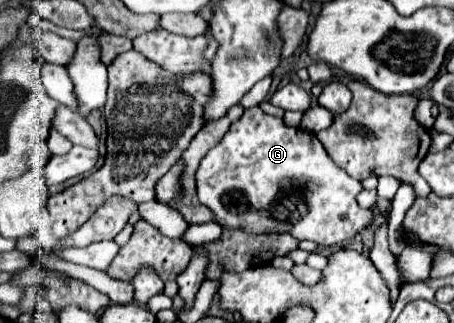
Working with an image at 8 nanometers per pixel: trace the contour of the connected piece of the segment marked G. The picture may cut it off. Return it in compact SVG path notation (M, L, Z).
M251 107L251 109L245 109L245 113L241 115L241 119L237 119L235 123L231 123L231 129L225 133L225 137L203 157L197 173L195 173L195 179L197 179L197 197L199 201L209 207L215 215L215 223L225 227L225 229L243 229L243 231L249 231L249 233L289 233L293 235L295 239L309 239L309 241L315 241L317 245L321 247L333 247L333 245L343 245L345 241L351 241L361 229L369 227L371 221L373 221L373 211L371 209L361 209L355 201L357 193L361 191L361 183L351 179L341 167L337 167L331 157L327 155L327 151L323 149L321 141L309 133L309 131L303 131L303 129L295 129L295 127L287 127L283 123L283 119L279 117L271 117L271 115L265 115L259 107Z

